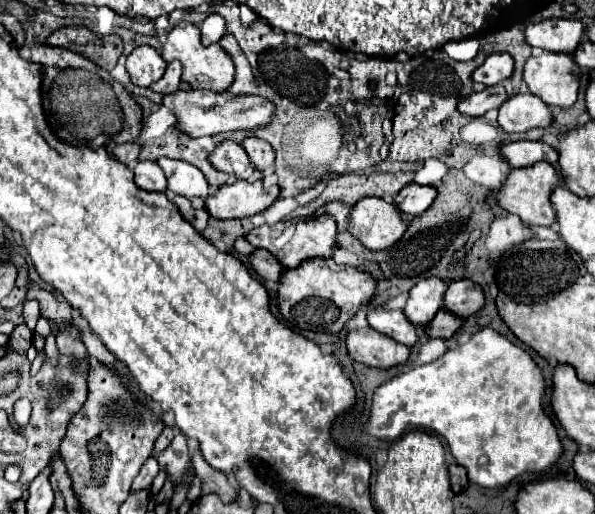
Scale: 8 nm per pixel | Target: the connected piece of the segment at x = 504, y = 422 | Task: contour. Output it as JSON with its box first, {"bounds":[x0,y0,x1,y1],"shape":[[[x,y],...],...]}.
{"bounds":[368,327,564,487],"shape":[[[484,327],[464,345],[448,349],[440,359],[414,367],[374,391],[368,433],[376,439],[396,439],[410,429],[424,429],[442,435],[450,451],[468,471],[468,479],[480,487],[506,487],[522,473],[542,473],[564,453],[556,425],[544,411],[546,381],[534,359],[518,345],[490,327]]]}

